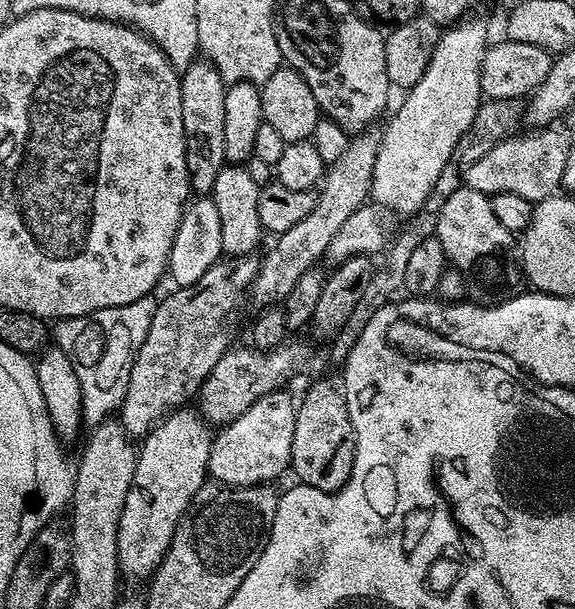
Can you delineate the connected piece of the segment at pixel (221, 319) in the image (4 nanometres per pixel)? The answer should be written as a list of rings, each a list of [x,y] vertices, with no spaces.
[[[255,255],[221,258],[198,282],[185,288],[176,288],[152,312],[152,325],[148,333],[142,336],[132,357],[132,369],[128,385],[124,391],[124,401],[118,409],[118,419],[129,437],[143,438],[151,432],[155,424],[159,424],[169,412],[188,402],[188,399],[199,393],[206,382],[210,370],[218,363],[218,358],[230,347],[228,327],[232,324],[232,315],[236,307],[246,300],[246,293],[251,289],[252,279],[258,271],[258,260]]]

